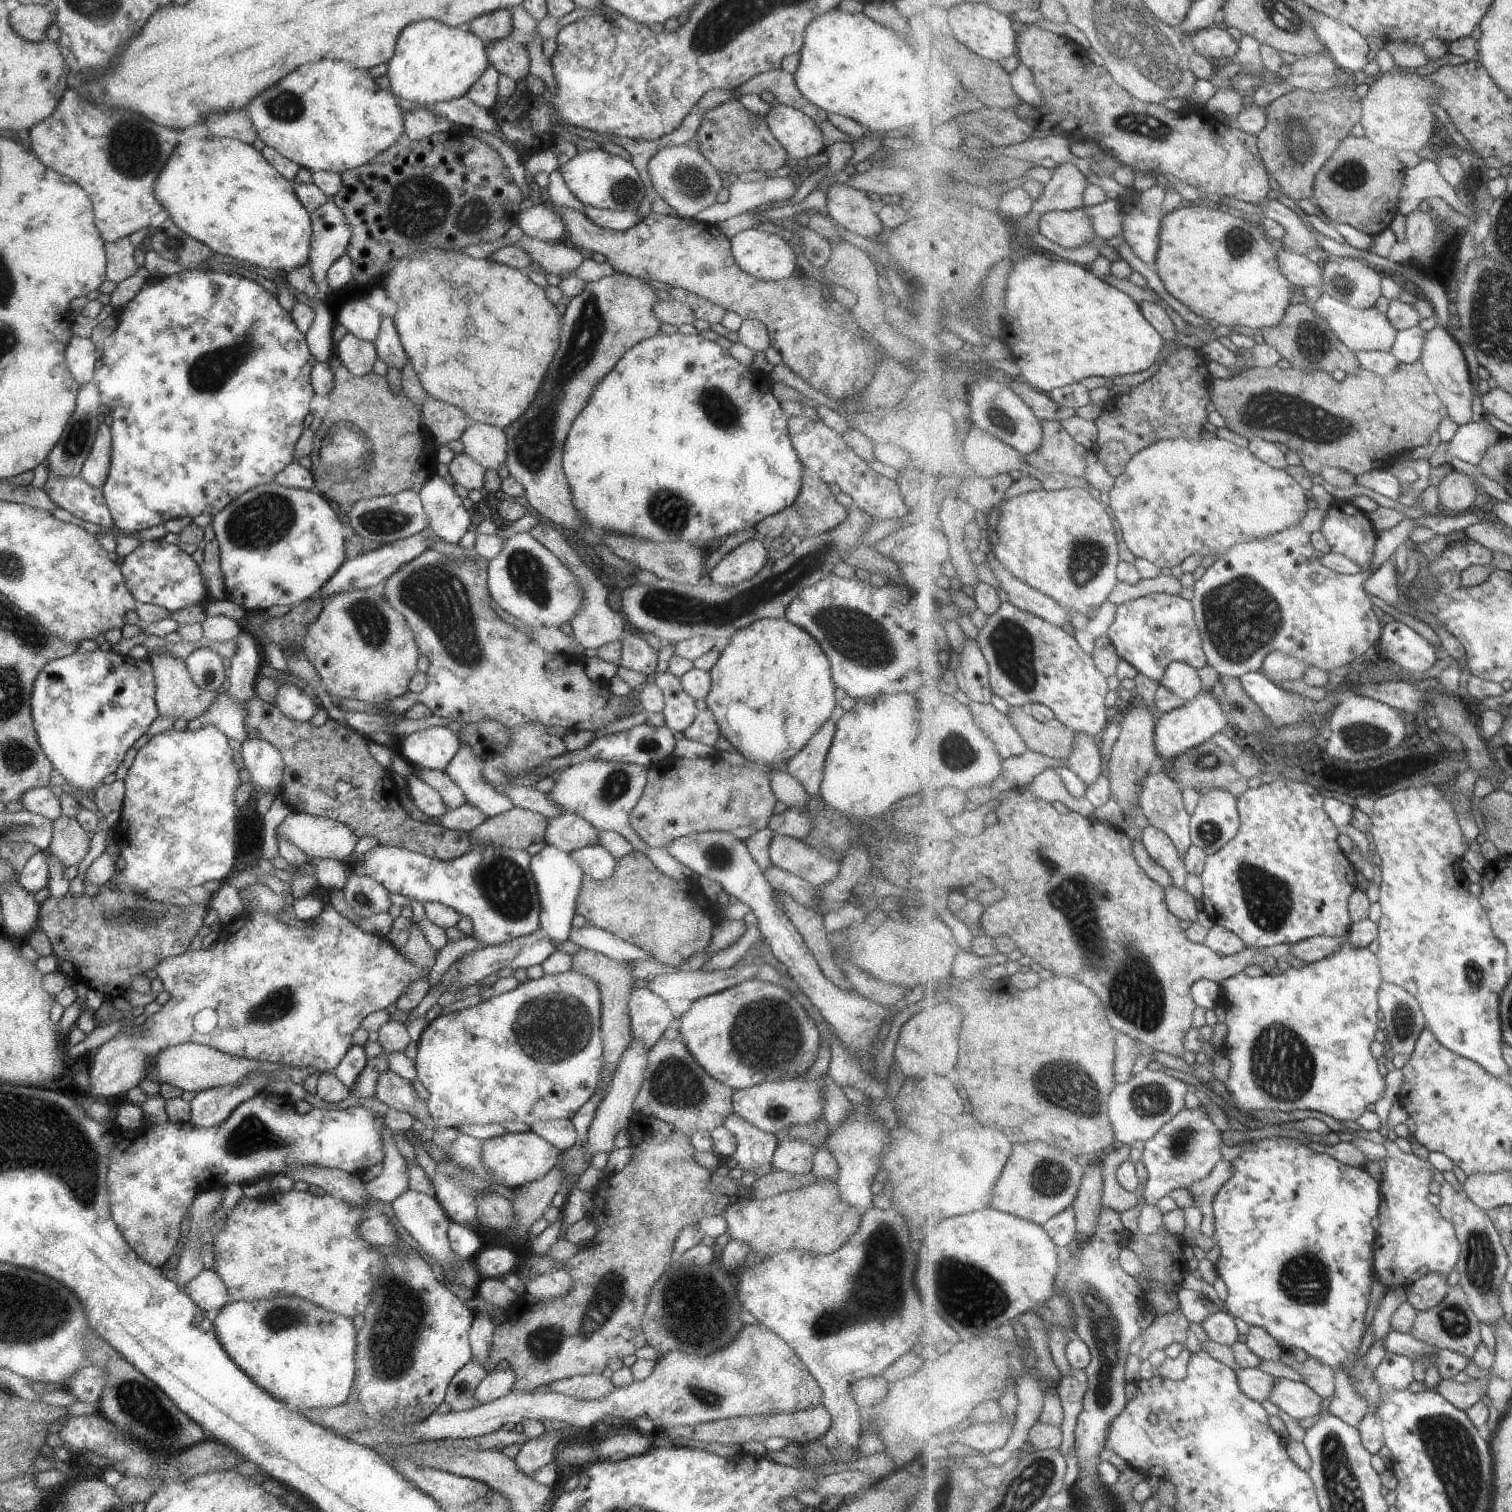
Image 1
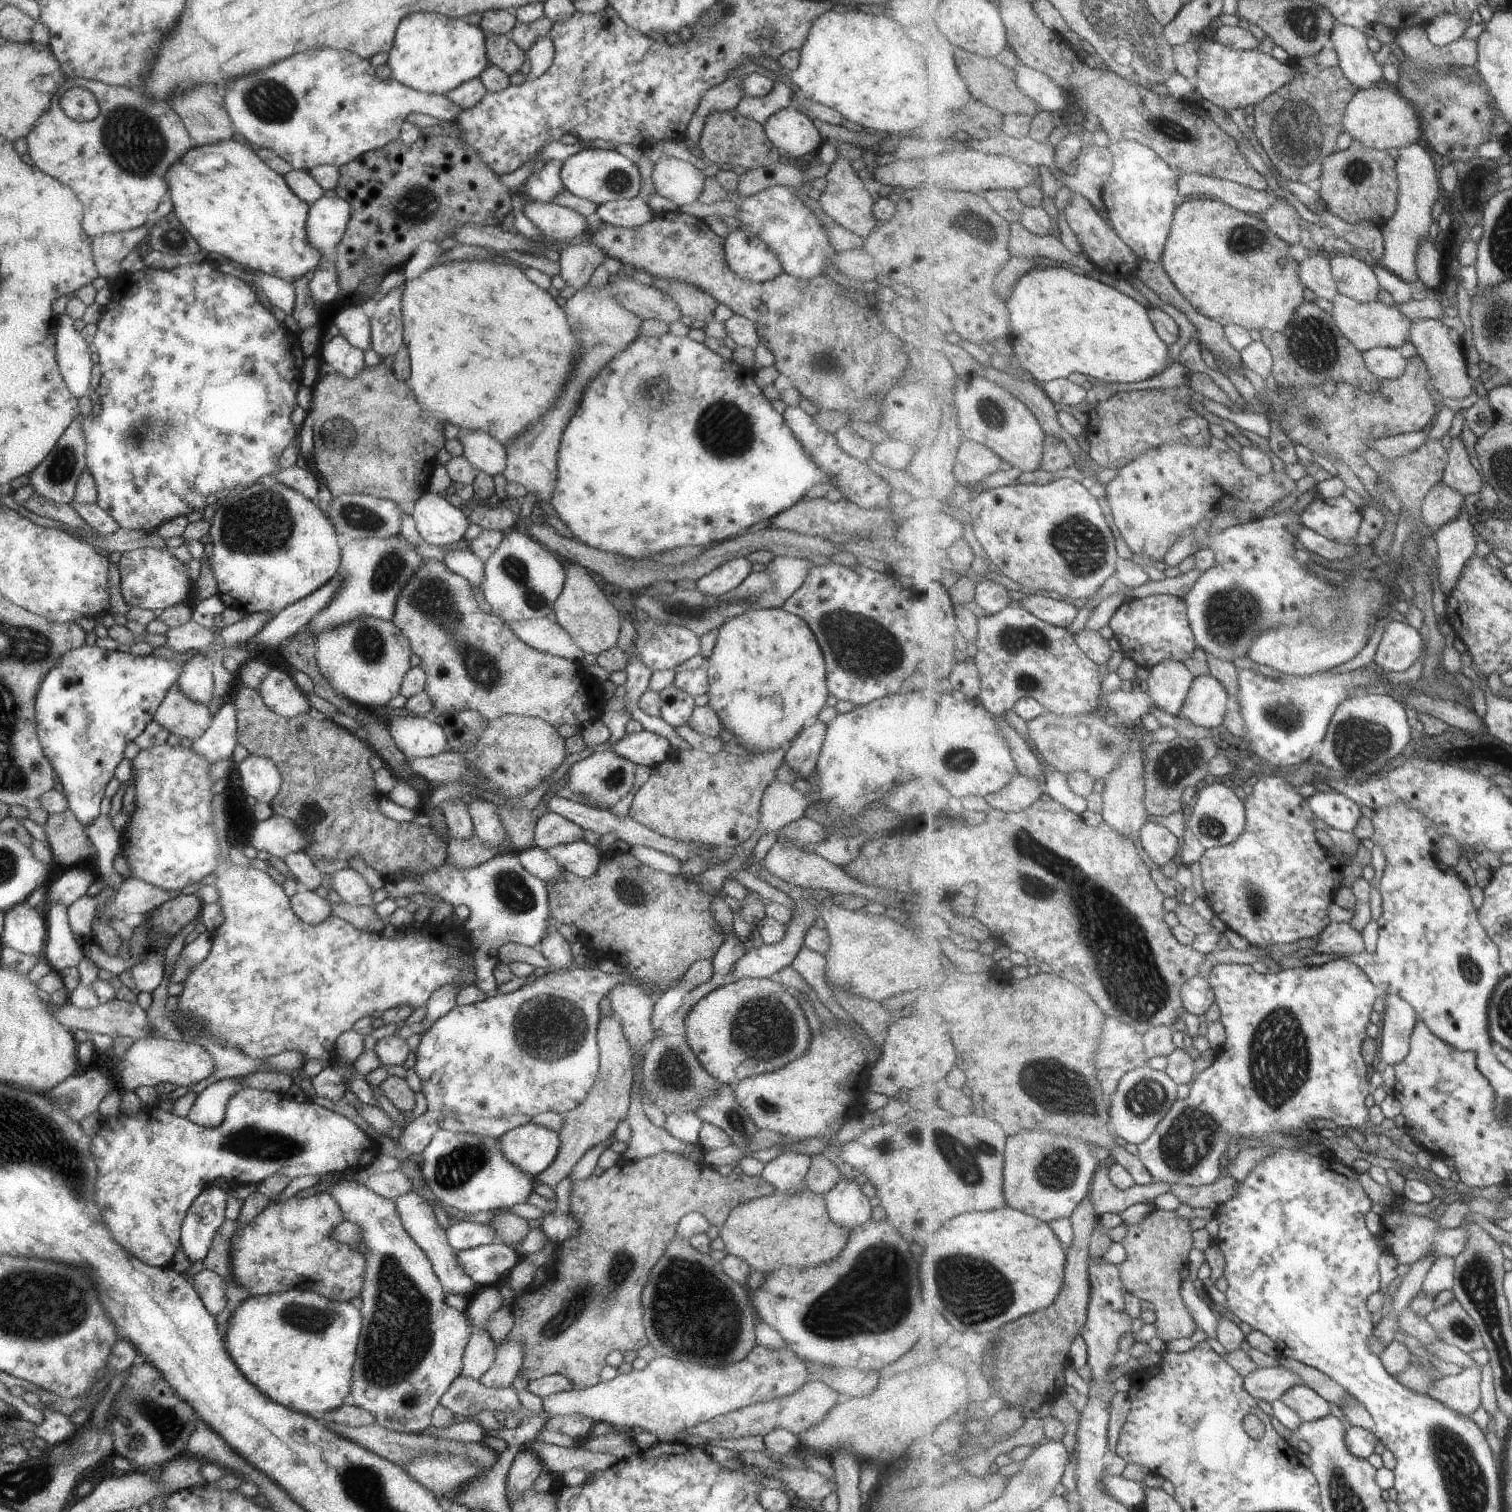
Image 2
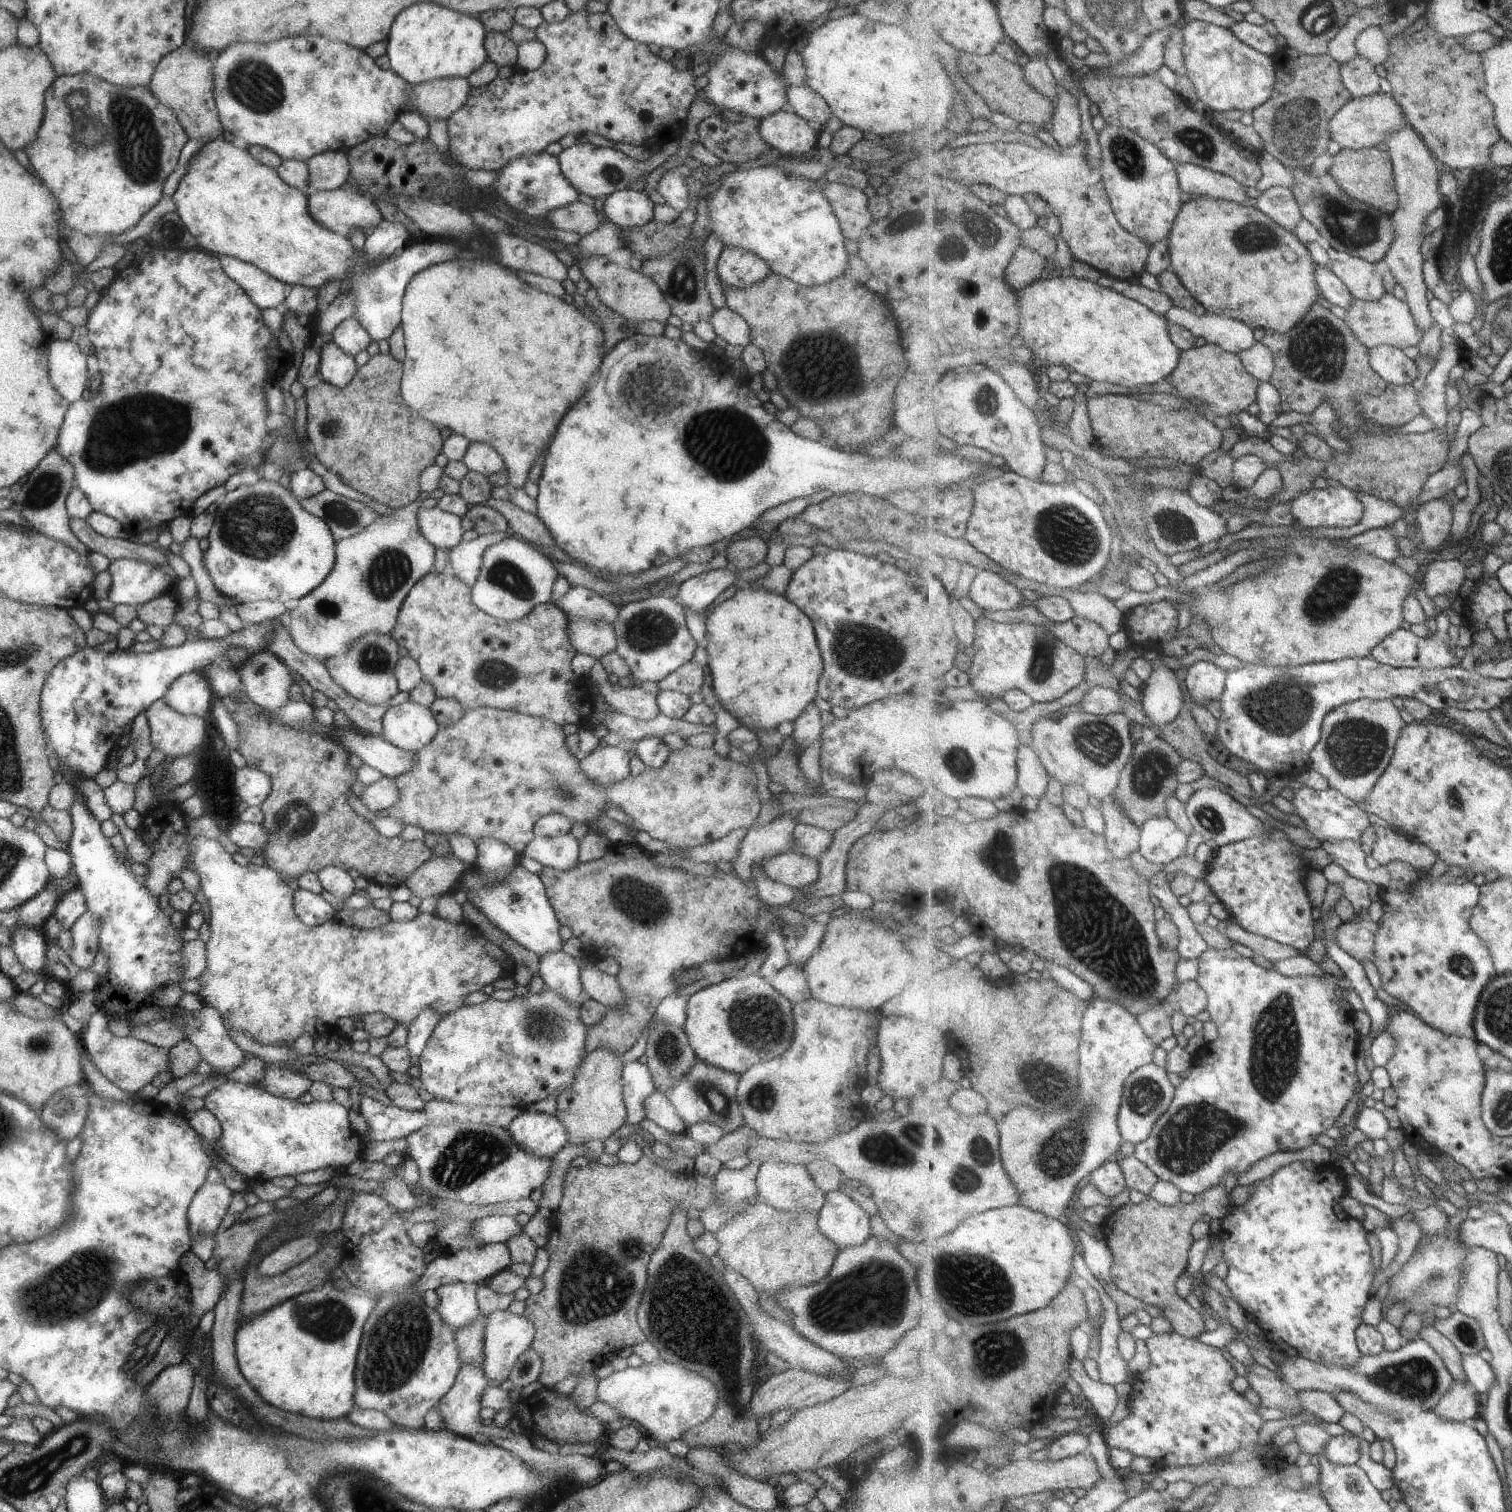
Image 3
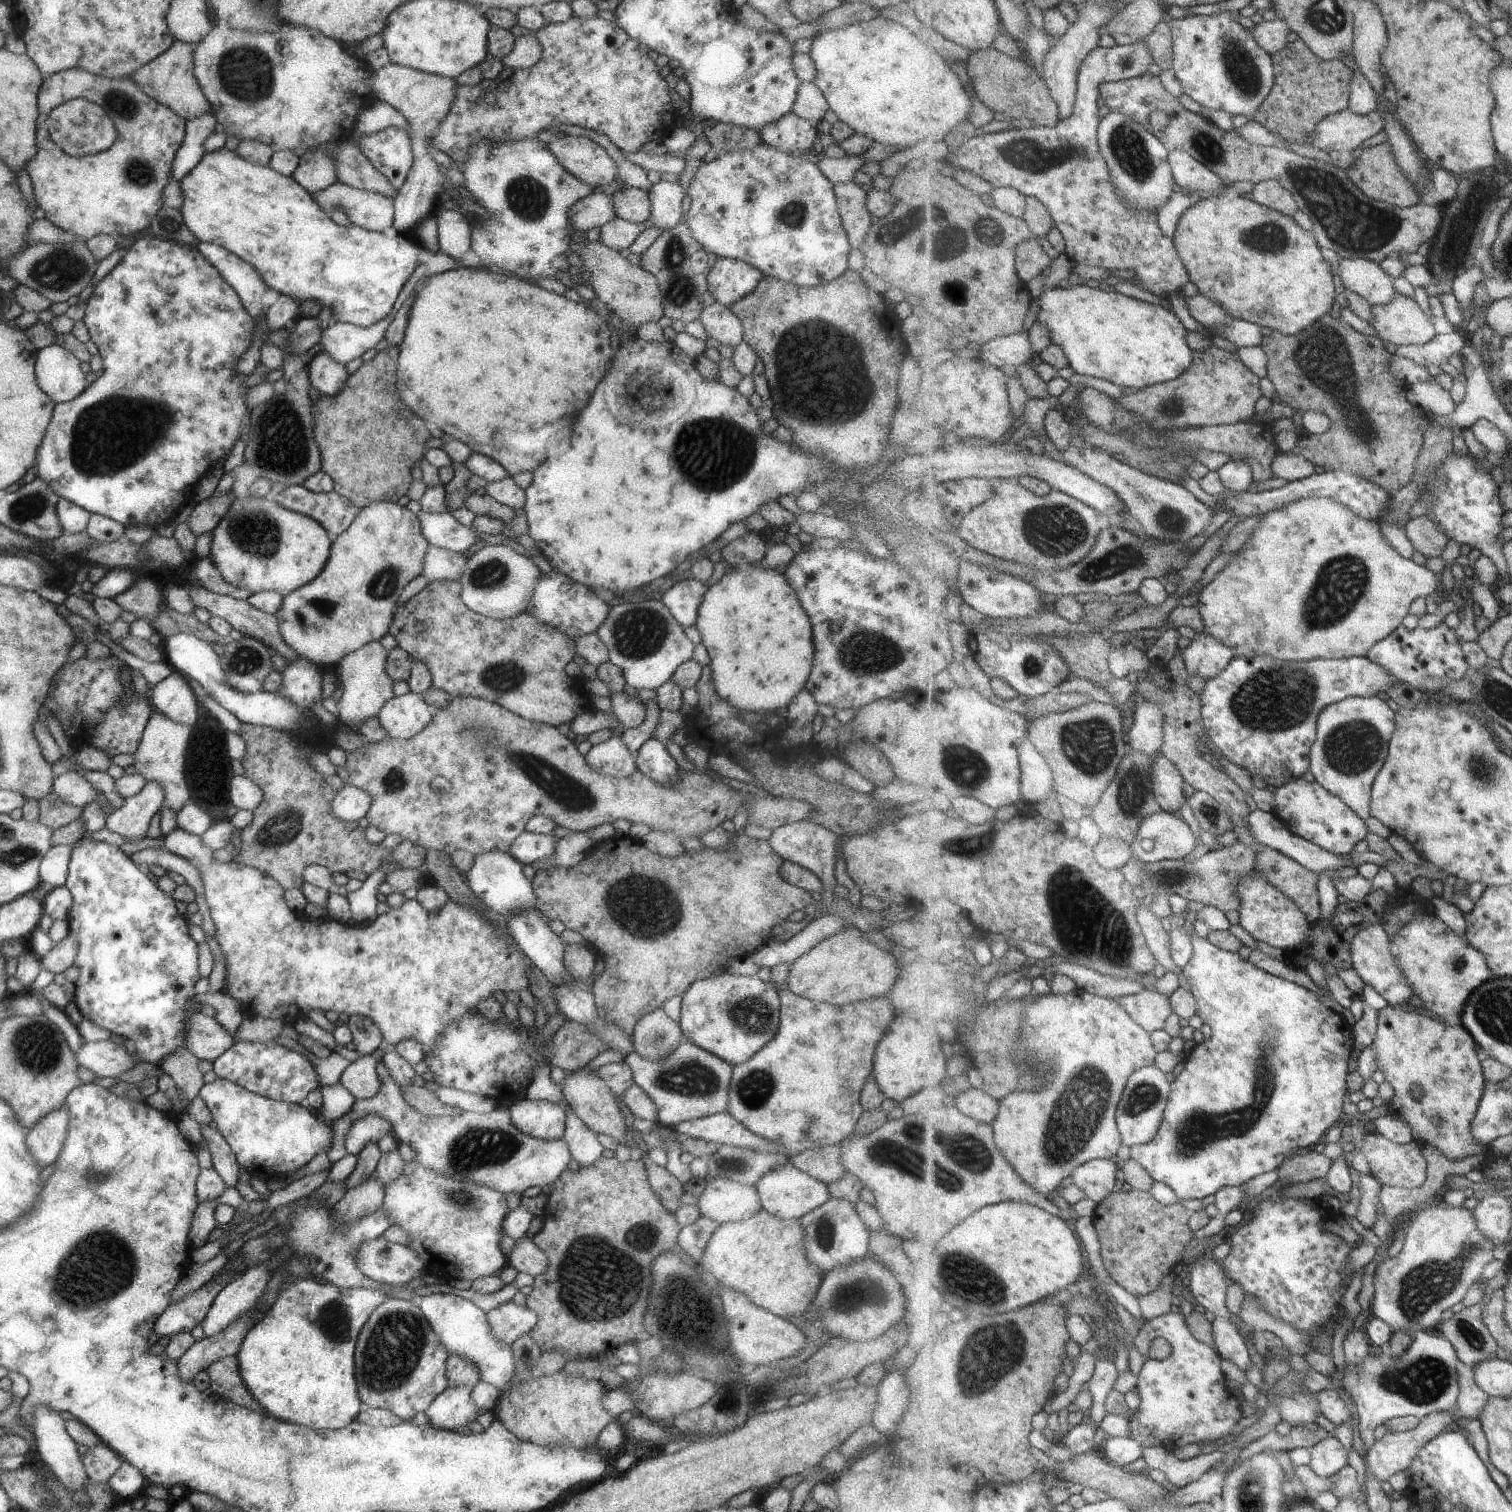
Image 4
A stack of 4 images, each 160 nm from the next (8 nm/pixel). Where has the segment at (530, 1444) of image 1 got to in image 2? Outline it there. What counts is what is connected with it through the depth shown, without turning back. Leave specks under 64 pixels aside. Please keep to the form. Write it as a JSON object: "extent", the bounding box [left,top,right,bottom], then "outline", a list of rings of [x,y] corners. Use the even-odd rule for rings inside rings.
{"extent":[505,1447,543,1504],"outline":[[[521,1447],[513,1457],[506,1474],[505,1486],[508,1504],[525,1489],[531,1487],[533,1481],[543,1469],[537,1455],[529,1449]]]}

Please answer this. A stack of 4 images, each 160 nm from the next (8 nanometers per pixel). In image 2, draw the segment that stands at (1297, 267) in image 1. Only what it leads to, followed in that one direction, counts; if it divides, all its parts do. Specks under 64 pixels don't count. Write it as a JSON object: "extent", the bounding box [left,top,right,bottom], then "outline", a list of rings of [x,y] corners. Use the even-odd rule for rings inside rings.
{"extent":[1299,251,1339,301],"outline":[[[1321,251],[1309,253],[1300,262],[1299,276],[1303,284],[1321,298],[1331,301],[1339,294],[1330,265],[1330,256]]]}

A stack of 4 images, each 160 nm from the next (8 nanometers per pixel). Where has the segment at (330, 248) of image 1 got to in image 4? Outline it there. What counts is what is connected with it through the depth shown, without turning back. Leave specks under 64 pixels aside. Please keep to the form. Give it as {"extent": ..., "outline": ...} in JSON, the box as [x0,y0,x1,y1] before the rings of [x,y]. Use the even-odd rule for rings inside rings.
{"extent":[310,182,394,231],"outline":[[[339,182],[312,193],[310,197],[325,214],[329,214],[335,204],[351,224],[368,231],[389,231],[392,223],[394,204],[391,197],[354,189]]]}

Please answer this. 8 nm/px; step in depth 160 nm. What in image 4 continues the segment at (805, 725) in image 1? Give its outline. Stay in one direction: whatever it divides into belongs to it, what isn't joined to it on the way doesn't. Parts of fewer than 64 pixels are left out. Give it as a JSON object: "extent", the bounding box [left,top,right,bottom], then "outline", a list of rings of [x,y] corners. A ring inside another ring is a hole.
{"extent":[695,565,814,712],"outline":[[[739,565],[729,574],[723,575],[718,581],[708,586],[707,592],[703,595],[703,600],[697,609],[695,626],[701,637],[701,644],[705,647],[710,658],[709,666],[712,672],[712,683],[719,698],[723,698],[727,704],[745,710],[745,712],[771,712],[777,708],[785,708],[789,702],[806,683],[811,672],[813,662],[814,646],[812,641],[812,628],[807,613],[800,607],[800,602],[795,596],[795,591],[785,580],[782,574],[778,574],[773,569],[762,569],[753,565]]]}

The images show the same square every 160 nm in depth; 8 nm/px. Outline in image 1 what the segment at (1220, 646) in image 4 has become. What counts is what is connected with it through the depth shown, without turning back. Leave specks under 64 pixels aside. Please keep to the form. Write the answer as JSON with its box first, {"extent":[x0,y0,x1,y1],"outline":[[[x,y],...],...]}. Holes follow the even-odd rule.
{"extent":[1154,690,1229,765],"outline":[[[1210,690],[1203,691],[1191,704],[1161,714],[1154,732],[1156,751],[1165,764],[1170,765],[1178,756],[1185,755],[1190,749],[1201,747],[1202,744],[1211,741],[1215,734],[1223,732],[1227,726],[1229,726],[1229,719],[1223,714],[1217,700],[1211,696]]]}

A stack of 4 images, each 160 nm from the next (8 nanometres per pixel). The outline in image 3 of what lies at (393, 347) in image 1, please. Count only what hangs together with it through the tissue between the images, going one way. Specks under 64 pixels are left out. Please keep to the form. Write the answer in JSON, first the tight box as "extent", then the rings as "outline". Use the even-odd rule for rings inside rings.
{"extent":[170,136,461,343],"outline":[[[222,136],[203,144],[199,153],[187,161],[185,172],[170,197],[175,203],[174,211],[195,238],[197,248],[211,255],[225,255],[251,263],[285,284],[317,289],[327,281],[336,280],[351,289],[355,295],[352,317],[376,343],[388,339],[399,328],[402,296],[409,279],[421,269],[455,259],[461,251],[447,239],[411,239],[397,254],[385,261],[369,263],[362,258],[362,250],[359,253],[353,250],[342,230],[323,228],[310,217],[307,197],[303,192],[285,184],[275,169],[259,164],[247,149],[233,146]]]}

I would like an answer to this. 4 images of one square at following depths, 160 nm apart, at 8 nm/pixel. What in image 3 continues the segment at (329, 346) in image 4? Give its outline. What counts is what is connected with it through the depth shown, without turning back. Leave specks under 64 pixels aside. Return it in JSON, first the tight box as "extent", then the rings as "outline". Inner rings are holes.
{"extent":[331,316,372,356],"outline":[[[352,316],[339,322],[331,333],[332,341],[339,345],[341,350],[353,356],[366,349],[372,341],[367,331]]]}

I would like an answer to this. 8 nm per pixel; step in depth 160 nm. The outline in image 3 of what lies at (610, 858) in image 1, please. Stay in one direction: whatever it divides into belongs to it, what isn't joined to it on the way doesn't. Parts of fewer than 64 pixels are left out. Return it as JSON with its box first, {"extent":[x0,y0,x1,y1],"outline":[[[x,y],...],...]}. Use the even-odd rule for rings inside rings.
{"extent":[519,833,579,871],"outline":[[[569,833],[551,838],[534,836],[527,841],[519,856],[528,856],[543,867],[568,871],[579,863],[577,861],[579,841]]]}

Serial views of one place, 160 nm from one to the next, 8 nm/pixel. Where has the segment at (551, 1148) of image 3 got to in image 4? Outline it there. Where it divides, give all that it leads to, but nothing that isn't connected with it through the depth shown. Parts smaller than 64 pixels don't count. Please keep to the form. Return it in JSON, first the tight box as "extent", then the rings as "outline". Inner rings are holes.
{"extent":[509,1097,570,1140],"outline":[[[514,1097],[509,1106],[510,1121],[524,1135],[539,1140],[561,1139],[565,1124],[565,1109],[570,1109],[565,1100],[563,1105],[546,1100],[529,1100]]]}

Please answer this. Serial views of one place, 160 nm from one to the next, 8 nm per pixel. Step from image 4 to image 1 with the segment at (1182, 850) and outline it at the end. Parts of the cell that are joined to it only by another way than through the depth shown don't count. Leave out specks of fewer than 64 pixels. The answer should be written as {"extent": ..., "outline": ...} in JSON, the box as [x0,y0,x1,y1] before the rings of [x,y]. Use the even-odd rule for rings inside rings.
{"extent":[1142,825,1189,888],"outline":[[[1149,825],[1144,830],[1142,841],[1157,864],[1160,864],[1172,876],[1174,884],[1185,888],[1186,876],[1189,872],[1186,869],[1185,859],[1179,856],[1173,840],[1163,830]]]}

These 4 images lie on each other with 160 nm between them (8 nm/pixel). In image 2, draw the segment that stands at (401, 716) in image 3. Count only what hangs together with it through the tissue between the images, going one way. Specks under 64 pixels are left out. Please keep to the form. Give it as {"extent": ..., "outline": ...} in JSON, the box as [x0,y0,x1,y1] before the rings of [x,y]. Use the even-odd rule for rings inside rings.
{"extent":[386,714,450,757],"outline":[[[407,714],[405,718],[386,721],[395,746],[406,757],[432,757],[450,750],[443,729],[423,716]]]}

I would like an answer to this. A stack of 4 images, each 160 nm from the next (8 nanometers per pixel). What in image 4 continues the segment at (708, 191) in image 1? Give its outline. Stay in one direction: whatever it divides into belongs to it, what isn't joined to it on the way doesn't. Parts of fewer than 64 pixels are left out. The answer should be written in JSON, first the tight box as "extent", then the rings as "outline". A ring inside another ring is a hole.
{"extent":[647,181,684,231],"outline":[[[659,181],[651,185],[647,194],[650,202],[648,218],[653,222],[652,226],[666,231],[683,220],[681,198],[684,190],[679,183]]]}

